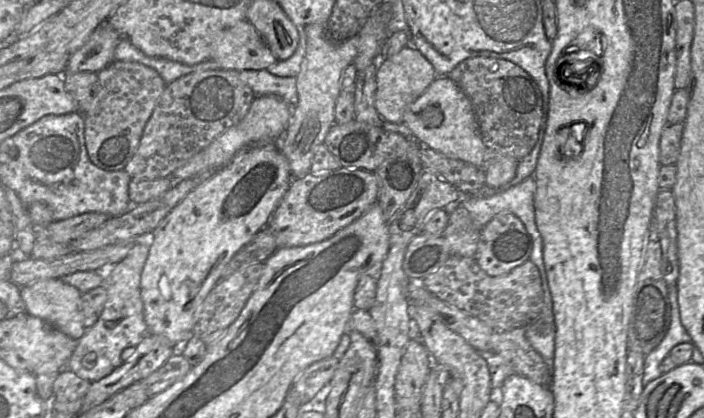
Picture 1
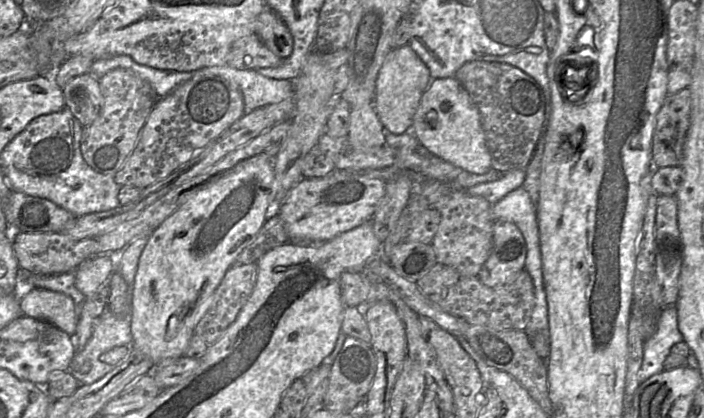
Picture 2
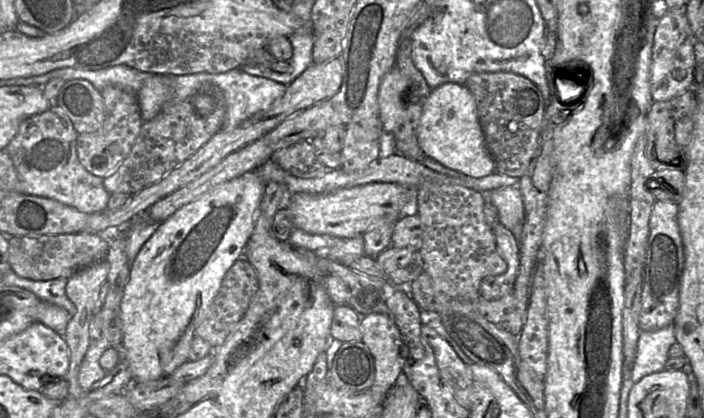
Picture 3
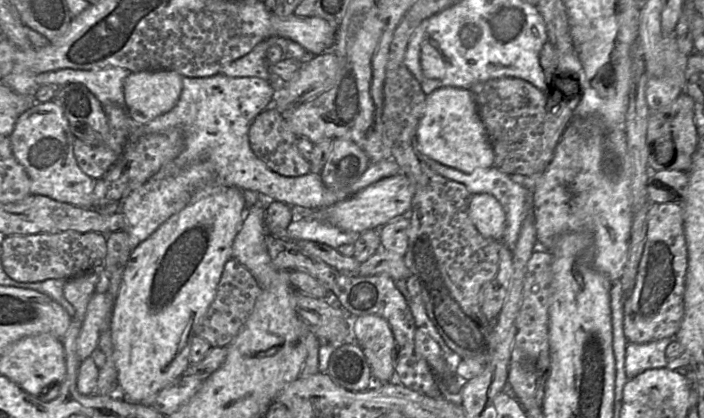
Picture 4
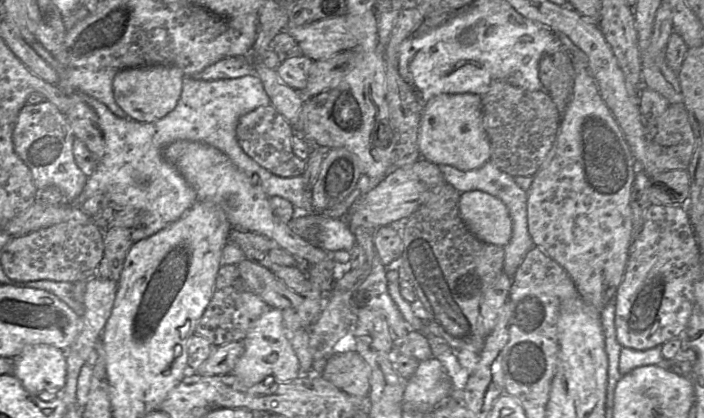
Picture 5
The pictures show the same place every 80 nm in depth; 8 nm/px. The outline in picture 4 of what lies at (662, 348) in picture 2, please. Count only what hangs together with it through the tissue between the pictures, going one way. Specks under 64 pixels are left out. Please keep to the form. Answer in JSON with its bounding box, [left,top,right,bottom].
[625,337,675,379]

